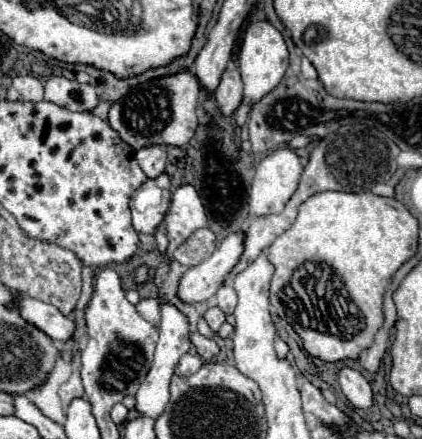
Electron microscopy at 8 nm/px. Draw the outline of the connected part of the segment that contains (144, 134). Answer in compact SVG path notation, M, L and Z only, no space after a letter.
M187 70L169 78L149 80L141 86L131 88L121 100L117 100L109 110L109 126L117 130L119 138L133 150L145 146L185 146L197 130L195 104L201 96L201 88L195 76Z

